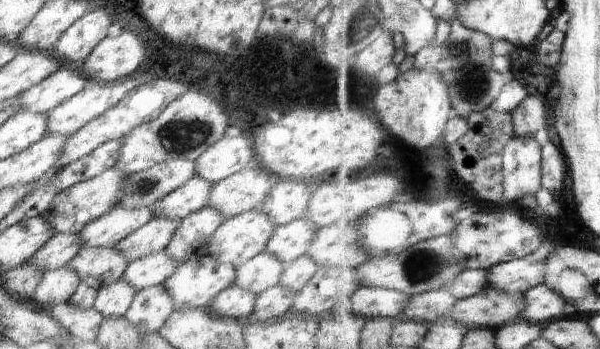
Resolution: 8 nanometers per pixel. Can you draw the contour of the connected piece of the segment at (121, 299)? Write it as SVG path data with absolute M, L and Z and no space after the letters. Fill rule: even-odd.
M123 278L108 286L101 286L94 299L94 307L103 317L121 317L127 313L136 289Z

